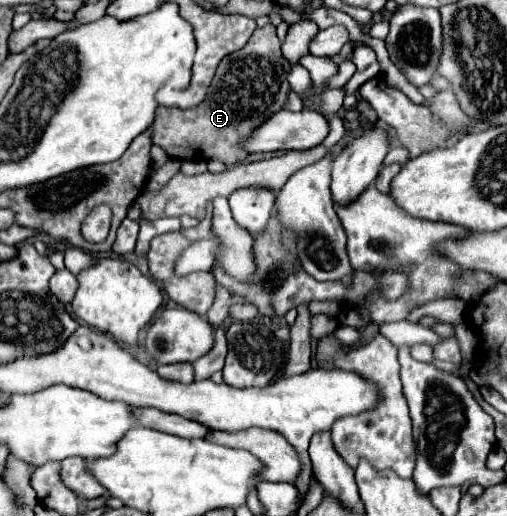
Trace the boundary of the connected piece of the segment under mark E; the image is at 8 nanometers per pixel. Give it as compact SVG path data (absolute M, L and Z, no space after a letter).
M268 24L264 28L256 28L254 34L250 36L248 44L242 50L232 52L230 56L226 56L220 62L216 76L212 80L212 86L208 90L208 96L200 106L188 108L188 110L158 108L158 112L154 116L154 124L148 128L152 132L152 144L162 146L168 152L168 156L180 158L180 160L220 160L226 166L242 162L248 154L238 146L236 132L238 132L238 136L248 136L268 116L272 116L274 112L284 108L286 94L290 90L288 80L286 80L288 72L290 72L290 62L280 52L280 40L276 36L276 26Z

